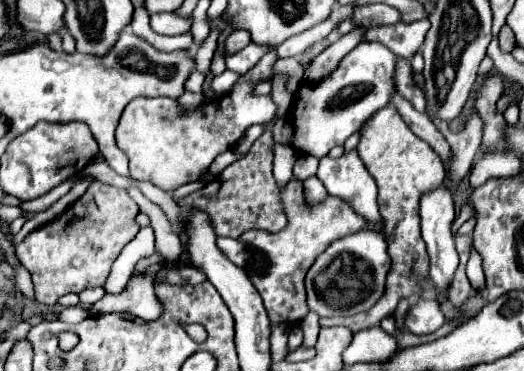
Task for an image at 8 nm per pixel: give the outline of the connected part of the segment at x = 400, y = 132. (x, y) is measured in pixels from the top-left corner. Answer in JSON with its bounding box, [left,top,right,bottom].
[320,105,446,333]

